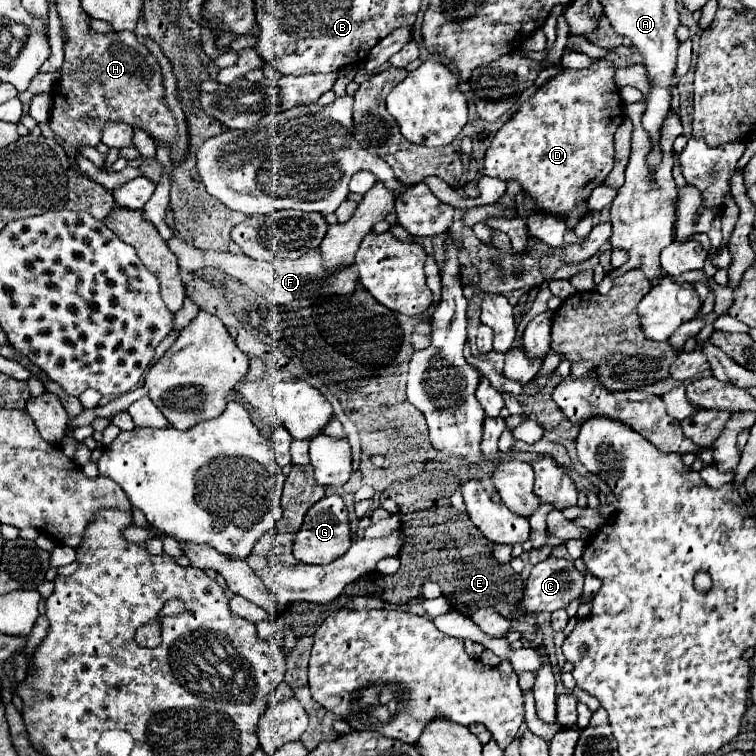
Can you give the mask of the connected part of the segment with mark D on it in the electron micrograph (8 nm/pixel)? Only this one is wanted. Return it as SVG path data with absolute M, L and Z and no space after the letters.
M596 59L588 69L562 69L544 83L520 111L498 131L484 157L484 173L498 179L516 179L524 193L536 197L538 213L554 213L566 217L576 205L584 203L590 193L604 183L614 165L614 131L624 119L624 101L614 85L614 67L606 59Z

